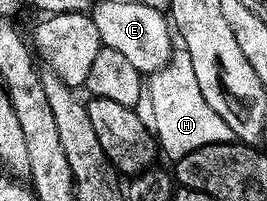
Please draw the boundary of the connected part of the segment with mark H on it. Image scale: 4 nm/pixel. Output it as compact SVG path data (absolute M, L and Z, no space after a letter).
M183 48L177 49L166 66L149 75L146 82L146 96L150 98L152 128L157 145L175 162L193 150L212 144L229 143L233 139L232 131L214 110L210 109L199 89L198 78L194 78L194 66L190 54Z

